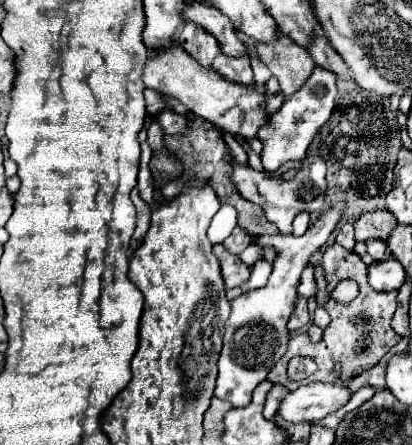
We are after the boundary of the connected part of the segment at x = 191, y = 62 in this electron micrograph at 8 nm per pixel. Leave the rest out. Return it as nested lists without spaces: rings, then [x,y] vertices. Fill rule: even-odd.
[[[174,43],[168,51],[154,53],[148,59],[144,67],[144,85],[148,89],[156,89],[168,97],[178,99],[194,115],[214,123],[218,129],[230,131],[232,135],[244,139],[254,139],[254,131],[258,131],[258,125],[266,123],[268,119],[264,111],[266,97],[260,91],[238,87],[236,83],[226,83],[216,71],[198,65],[196,59],[186,55],[186,51],[178,43]]]

